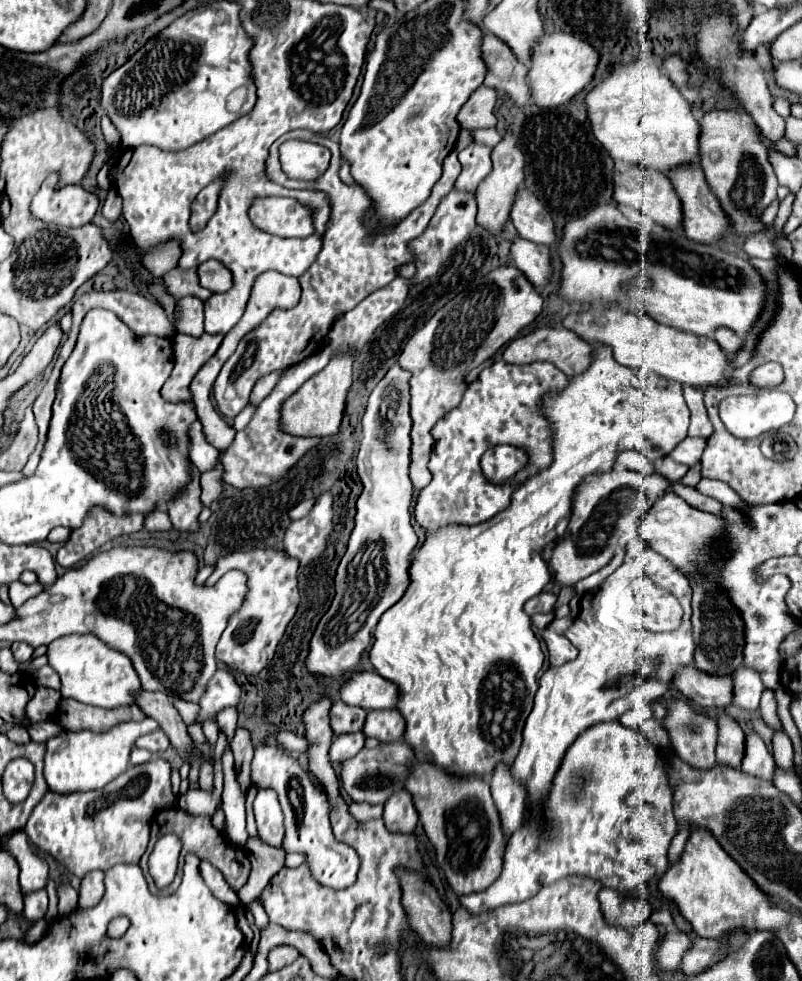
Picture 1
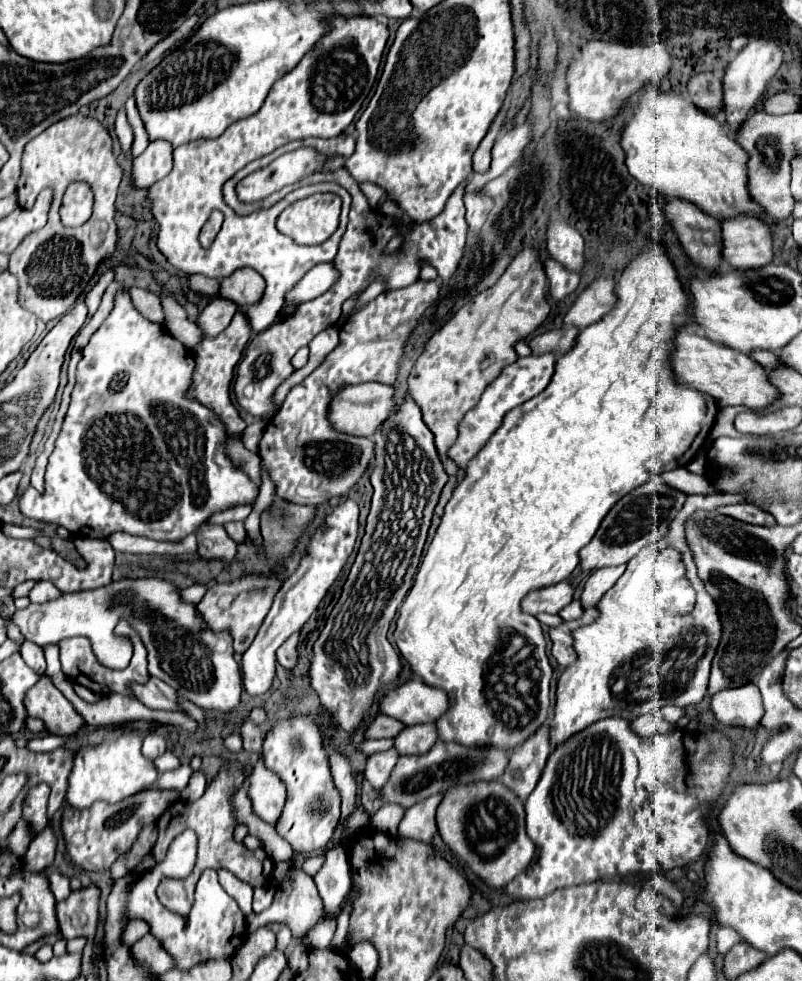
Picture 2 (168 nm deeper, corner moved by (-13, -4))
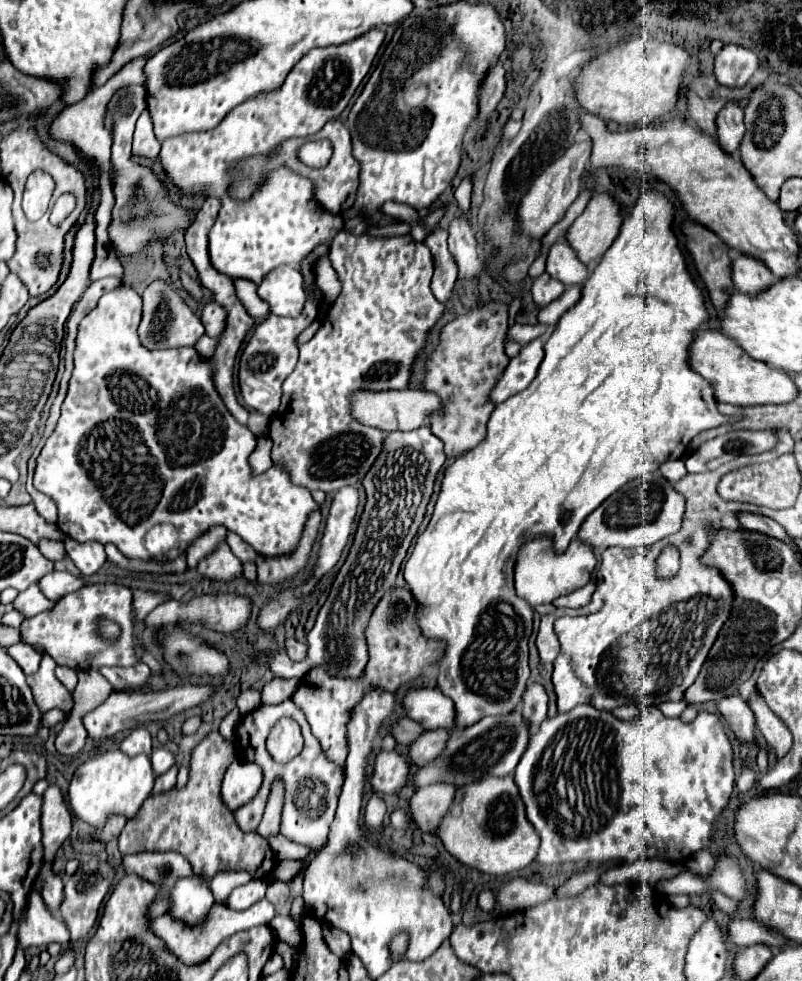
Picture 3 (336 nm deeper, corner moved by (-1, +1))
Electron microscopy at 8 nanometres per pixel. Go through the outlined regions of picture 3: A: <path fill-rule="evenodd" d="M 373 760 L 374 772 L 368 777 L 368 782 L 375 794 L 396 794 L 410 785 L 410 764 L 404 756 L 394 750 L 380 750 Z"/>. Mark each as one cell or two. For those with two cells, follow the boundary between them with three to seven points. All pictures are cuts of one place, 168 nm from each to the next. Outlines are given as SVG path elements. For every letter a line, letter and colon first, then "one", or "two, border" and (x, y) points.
A: one

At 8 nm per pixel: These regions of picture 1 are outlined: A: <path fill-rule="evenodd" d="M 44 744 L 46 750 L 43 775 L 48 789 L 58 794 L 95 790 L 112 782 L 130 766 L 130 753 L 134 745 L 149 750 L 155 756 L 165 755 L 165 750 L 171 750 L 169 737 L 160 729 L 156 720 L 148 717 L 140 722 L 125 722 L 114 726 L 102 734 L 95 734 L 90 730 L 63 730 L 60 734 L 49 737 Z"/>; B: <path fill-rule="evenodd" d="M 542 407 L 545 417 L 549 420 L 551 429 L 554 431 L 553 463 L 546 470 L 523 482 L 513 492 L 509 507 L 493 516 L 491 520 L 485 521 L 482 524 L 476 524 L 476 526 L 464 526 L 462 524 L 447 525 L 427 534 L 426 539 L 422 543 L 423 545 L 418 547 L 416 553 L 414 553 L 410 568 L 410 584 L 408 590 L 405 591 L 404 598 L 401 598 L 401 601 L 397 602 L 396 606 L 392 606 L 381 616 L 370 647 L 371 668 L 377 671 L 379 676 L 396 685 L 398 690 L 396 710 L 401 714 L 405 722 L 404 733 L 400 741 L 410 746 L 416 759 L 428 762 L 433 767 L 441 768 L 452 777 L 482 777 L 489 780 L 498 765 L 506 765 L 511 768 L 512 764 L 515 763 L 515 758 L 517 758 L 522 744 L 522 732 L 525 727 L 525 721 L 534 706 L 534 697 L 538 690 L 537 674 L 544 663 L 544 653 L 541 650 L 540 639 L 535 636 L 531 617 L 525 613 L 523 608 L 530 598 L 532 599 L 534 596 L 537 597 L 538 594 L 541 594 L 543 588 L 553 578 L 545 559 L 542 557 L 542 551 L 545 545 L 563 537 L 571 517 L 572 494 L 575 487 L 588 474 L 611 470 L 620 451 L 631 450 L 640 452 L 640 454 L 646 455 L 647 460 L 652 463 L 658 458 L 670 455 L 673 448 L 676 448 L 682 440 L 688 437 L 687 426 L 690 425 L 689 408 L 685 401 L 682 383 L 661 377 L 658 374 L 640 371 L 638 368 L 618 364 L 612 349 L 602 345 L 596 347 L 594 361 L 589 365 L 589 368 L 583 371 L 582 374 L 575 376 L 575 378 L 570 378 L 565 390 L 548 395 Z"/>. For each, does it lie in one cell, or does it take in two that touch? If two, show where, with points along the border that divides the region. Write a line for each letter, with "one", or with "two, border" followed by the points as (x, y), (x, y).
A: two, border (159, 729), (154, 729), (140, 735), (134, 742), (135, 744)
B: one

